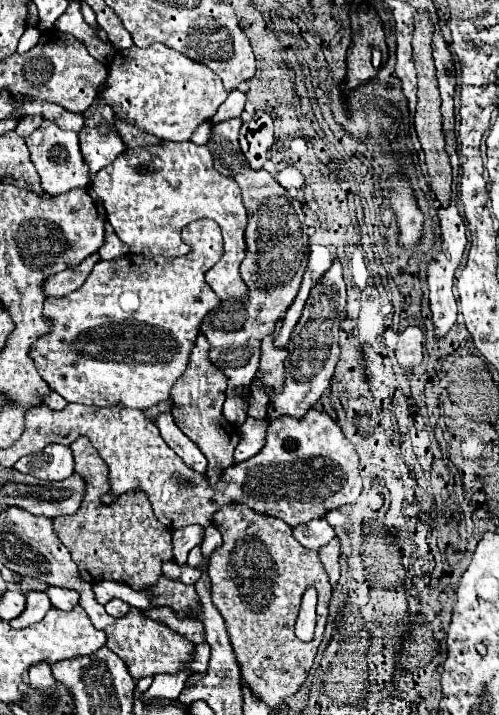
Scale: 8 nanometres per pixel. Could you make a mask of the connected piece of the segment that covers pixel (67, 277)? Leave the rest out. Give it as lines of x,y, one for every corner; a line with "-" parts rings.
92,254
88,256
84,262
80,262
78,266
74,268
68,268
68,270
62,270
58,274
54,274
52,278
46,278
46,284
44,284
44,294
46,296
66,296
70,292
74,292
90,274
90,270
94,268
94,264
98,262
98,254

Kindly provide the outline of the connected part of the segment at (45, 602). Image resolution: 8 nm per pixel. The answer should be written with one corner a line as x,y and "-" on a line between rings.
32,592
32,594
28,594
26,596
26,600
28,600
28,604
26,604
26,610
18,616
18,618
14,618
12,622
10,622
10,626
12,628
24,628
24,626
30,626
30,624
36,624
36,622
40,622
44,616
46,616
46,612
50,610
50,600
48,600
48,596
44,594
44,592

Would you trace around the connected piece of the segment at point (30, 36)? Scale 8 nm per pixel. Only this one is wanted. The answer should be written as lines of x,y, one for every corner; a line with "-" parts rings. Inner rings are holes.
28,26
28,28
26,28
26,32
24,32
24,36
20,38
18,52
20,52
20,54
28,52
28,50
38,42
38,36
40,36
40,30
38,30
38,28
34,28
34,26

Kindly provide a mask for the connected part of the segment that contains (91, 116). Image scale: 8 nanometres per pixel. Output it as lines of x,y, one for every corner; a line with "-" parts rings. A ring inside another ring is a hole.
94,104
84,114
90,124
82,128
80,136
80,152
90,168
90,184
94,182
94,174
114,162
126,146
116,134
114,126
114,112
112,108
94,108

